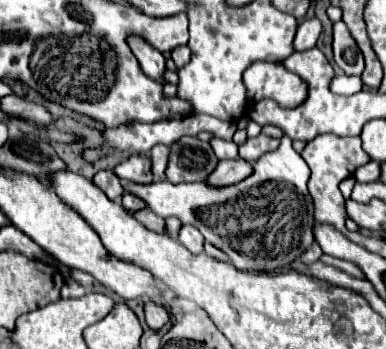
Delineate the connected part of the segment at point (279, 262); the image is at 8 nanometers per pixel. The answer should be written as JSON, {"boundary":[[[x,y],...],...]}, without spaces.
{"boundary":[[[284,135],[280,139],[280,147],[268,155],[262,155],[254,163],[254,173],[240,183],[226,185],[226,187],[212,187],[208,183],[176,183],[174,185],[170,181],[148,183],[148,185],[130,183],[128,191],[144,199],[146,205],[152,207],[152,211],[156,211],[156,215],[164,219],[176,217],[182,221],[182,225],[196,227],[208,243],[212,243],[214,247],[222,249],[228,255],[234,267],[242,271],[254,271],[254,273],[276,273],[276,271],[288,269],[288,265],[300,259],[300,255],[314,243],[316,219],[312,211],[314,201],[308,193],[308,179],[310,179],[310,169],[306,161],[298,155],[298,151],[294,151],[292,139]]]}

